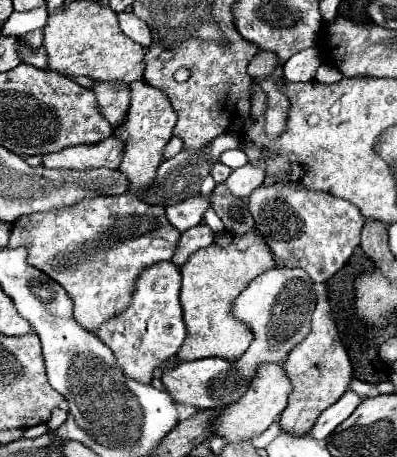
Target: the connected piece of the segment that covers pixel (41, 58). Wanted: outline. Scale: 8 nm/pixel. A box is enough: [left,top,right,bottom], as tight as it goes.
[17,38,49,70]

